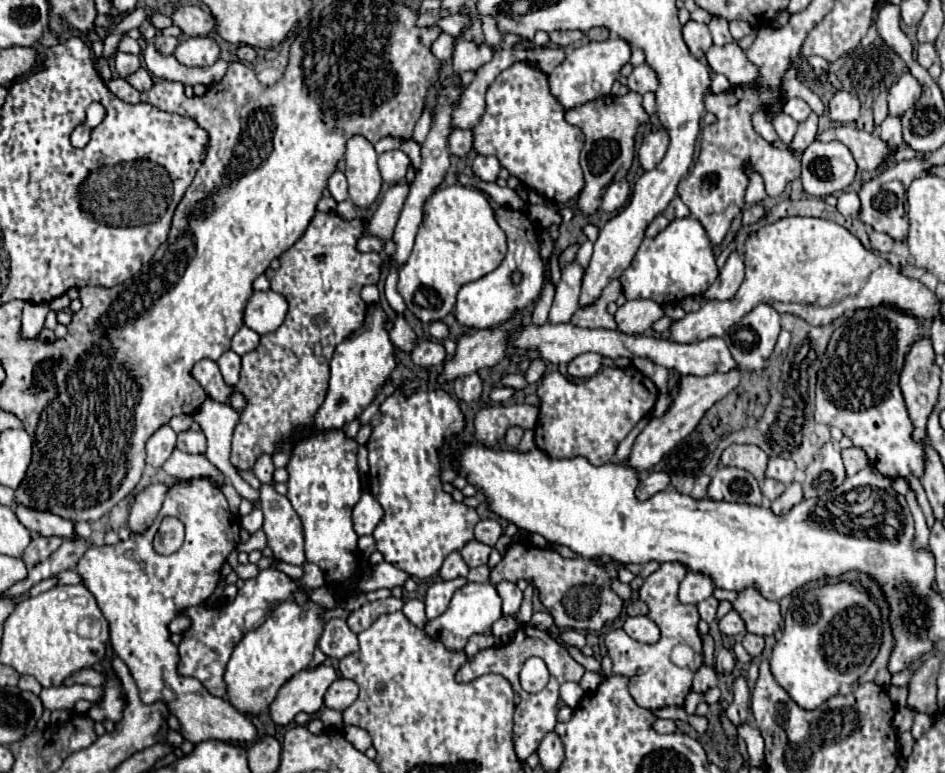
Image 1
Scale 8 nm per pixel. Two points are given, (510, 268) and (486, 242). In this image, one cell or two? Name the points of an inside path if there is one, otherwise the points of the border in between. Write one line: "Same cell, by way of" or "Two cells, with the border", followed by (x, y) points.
Two cells, with the border (458, 292), (464, 284), (480, 280), (480, 278), (493, 272), (506, 257), (507, 236), (504, 230), (500, 228), (498, 222), (496, 222), (495, 210)

